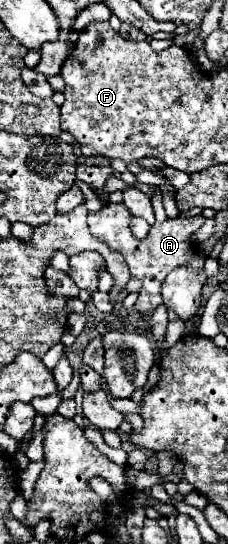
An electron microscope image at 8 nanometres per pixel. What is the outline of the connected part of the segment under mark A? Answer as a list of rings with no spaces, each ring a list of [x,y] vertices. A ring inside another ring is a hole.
[[[103,204],[103,208],[99,212],[89,212],[89,220],[87,220],[91,232],[95,238],[103,240],[113,252],[119,252],[129,270],[131,276],[139,278],[143,282],[143,288],[139,290],[139,298],[135,302],[135,310],[139,314],[149,314],[155,306],[159,306],[161,300],[161,284],[165,280],[165,276],[177,268],[177,266],[185,266],[189,264],[189,260],[193,260],[193,256],[199,252],[197,244],[191,240],[191,236],[195,234],[195,230],[199,230],[205,224],[205,216],[179,216],[179,218],[167,218],[165,222],[155,222],[153,228],[149,230],[147,238],[137,240],[129,228],[131,224],[131,212],[123,206],[123,204]]]

